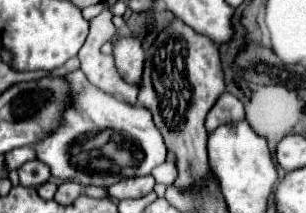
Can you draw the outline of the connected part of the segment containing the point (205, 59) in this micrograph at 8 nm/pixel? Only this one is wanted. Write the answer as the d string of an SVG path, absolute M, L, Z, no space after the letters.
M172 19L158 33L146 51L146 65L138 93L138 105L150 109L156 127L164 135L170 153L176 153L178 179L174 185L188 189L198 177L206 177L206 129L204 117L224 91L224 73L218 47L204 35L186 27L180 19Z

